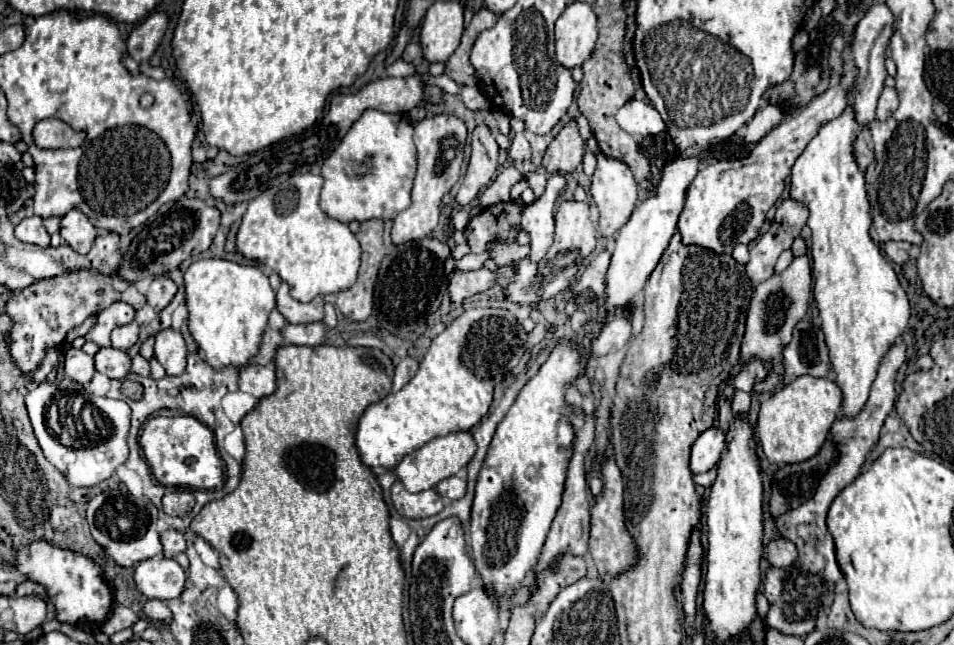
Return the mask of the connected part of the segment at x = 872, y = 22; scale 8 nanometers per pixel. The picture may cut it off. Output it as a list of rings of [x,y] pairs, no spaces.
[[[875,4],[855,28],[851,52],[853,52],[853,60],[859,70],[859,76],[857,76],[857,84],[853,90],[853,98],[855,98],[855,116],[857,116],[857,122],[861,124],[871,124],[875,120],[877,100],[883,90],[883,82],[887,78],[885,52],[889,48],[889,36],[893,36],[893,24],[895,24],[893,12],[889,12],[887,4]]]

